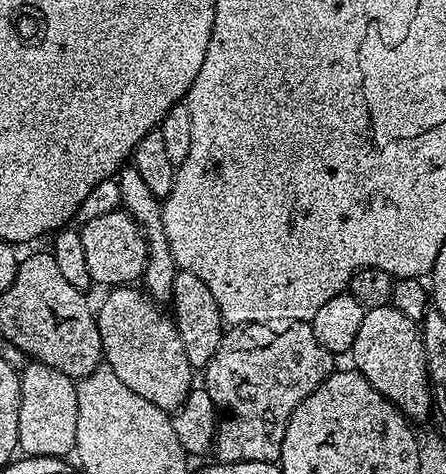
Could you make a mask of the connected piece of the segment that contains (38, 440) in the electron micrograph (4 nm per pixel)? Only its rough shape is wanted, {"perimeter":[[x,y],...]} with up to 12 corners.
{"perimeter":[[31,361],[20,372],[18,448],[75,450],[76,382]]}

